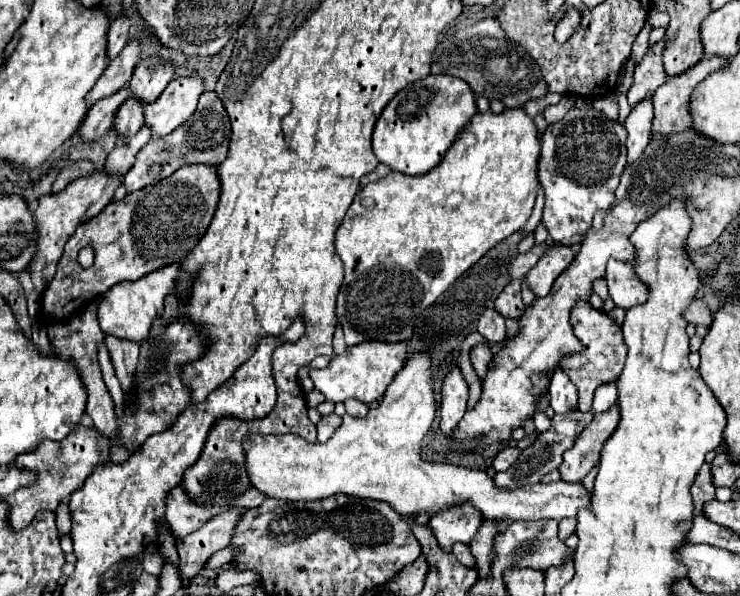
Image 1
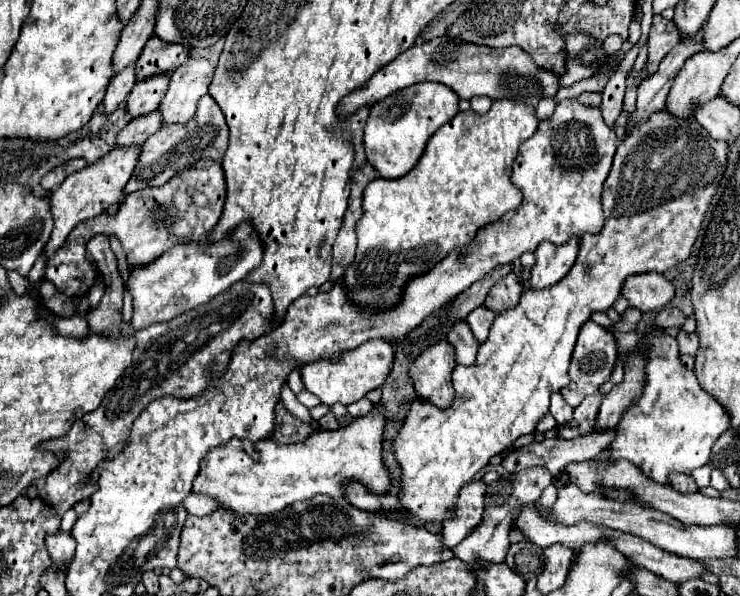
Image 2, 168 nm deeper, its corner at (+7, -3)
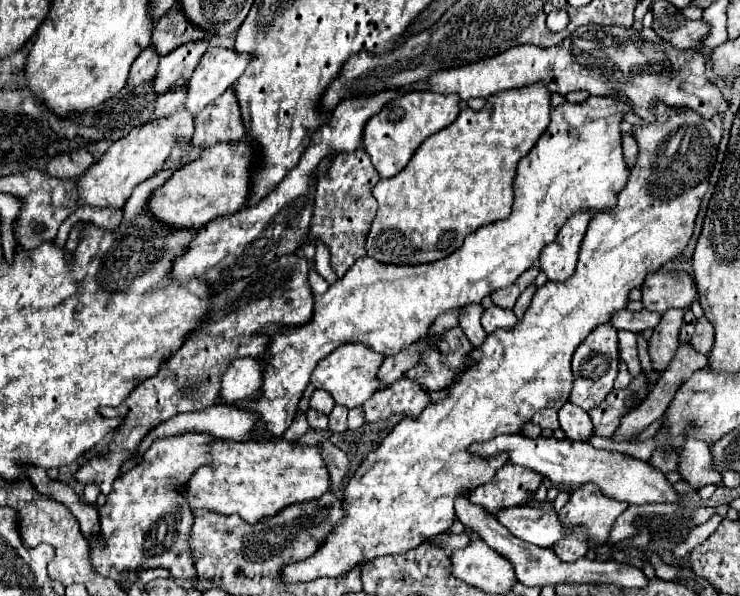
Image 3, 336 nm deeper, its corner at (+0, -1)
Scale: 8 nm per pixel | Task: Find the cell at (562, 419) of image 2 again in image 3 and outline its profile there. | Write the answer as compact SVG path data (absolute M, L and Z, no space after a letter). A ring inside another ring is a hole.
M566 402L558 410L558 418L560 418L560 428L566 432L570 440L586 440L592 436L592 422L586 410L580 410L578 406Z

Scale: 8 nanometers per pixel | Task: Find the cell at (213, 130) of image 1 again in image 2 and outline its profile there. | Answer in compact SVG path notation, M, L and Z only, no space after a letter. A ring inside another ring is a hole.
M207 94L199 100L197 114L187 124L165 124L153 136L149 136L149 140L141 148L137 170L133 172L131 180L127 182L123 194L131 194L131 192L143 190L147 186L163 186L169 178L173 178L173 174L179 172L179 168L191 166L193 160L189 160L185 154L191 154L195 150L201 152L201 158L219 160L227 150L227 142L229 142L229 126L225 122L225 116L223 116L221 108L217 106L217 102ZM173 158L179 160L179 166L173 164Z

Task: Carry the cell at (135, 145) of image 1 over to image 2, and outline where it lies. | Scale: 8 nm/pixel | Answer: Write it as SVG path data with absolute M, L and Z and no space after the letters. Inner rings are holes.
M157 108L155 112L149 112L149 114L143 114L143 116L137 116L133 118L117 136L117 146L143 146L145 140L157 132L163 124L163 116L161 116L161 110Z

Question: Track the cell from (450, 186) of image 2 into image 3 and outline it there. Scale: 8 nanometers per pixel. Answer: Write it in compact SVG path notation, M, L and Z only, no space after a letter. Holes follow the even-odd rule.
M538 82L524 88L504 90L488 98L482 110L464 108L460 116L444 130L432 134L416 150L408 166L374 186L374 198L378 200L378 214L366 236L366 250L370 258L384 264L426 264L436 262L452 254L462 246L464 236L476 232L476 228L508 218L512 212L514 190L512 180L518 160L530 152L540 134L550 122L550 92Z

